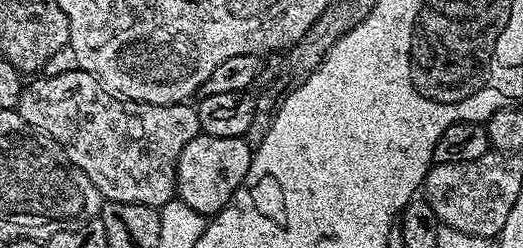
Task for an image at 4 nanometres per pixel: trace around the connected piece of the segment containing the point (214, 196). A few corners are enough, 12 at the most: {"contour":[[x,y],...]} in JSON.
{"contour":[[199,133],[180,152],[177,197],[217,214],[248,172],[245,137]]}

